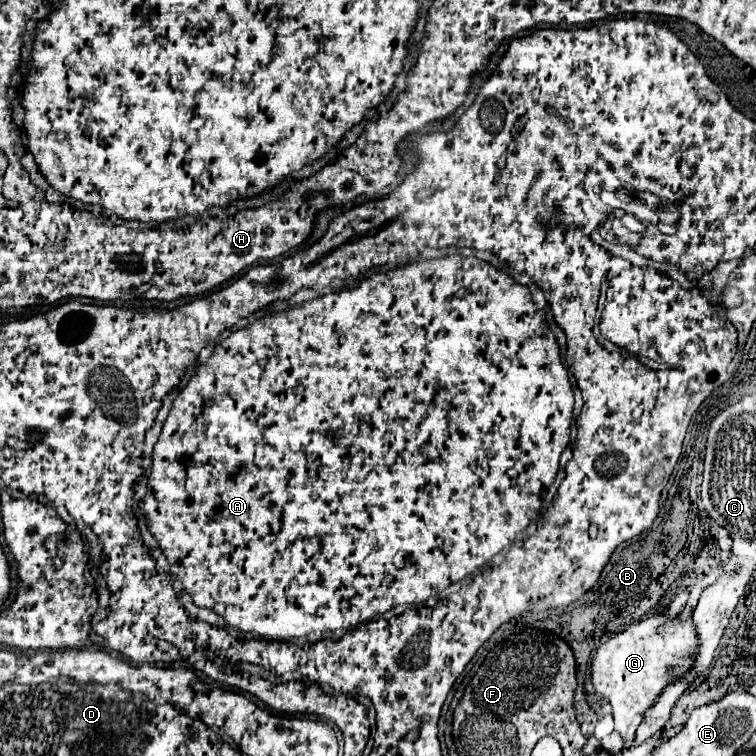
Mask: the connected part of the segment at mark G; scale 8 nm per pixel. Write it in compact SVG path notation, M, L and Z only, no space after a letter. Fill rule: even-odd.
M663 614L635 622L599 646L591 666L593 688L599 698L605 698L613 704L615 730L625 742L623 752L633 746L635 730L643 718L643 712L655 702L661 688L691 668L695 646L697 638L691 620L667 620ZM669 666L675 668L675 672L667 672Z

